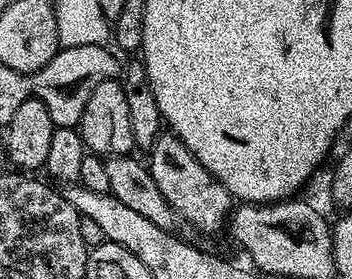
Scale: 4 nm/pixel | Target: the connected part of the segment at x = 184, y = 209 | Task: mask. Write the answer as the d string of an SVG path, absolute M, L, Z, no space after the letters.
M158 136L153 147L148 149L147 156L147 167L151 178L155 178L155 186L159 186L159 194L163 194L165 201L184 223L186 220L191 227L201 232L217 232L226 227L231 213L229 191L199 163L195 154L191 154L191 150L187 150L177 136Z

